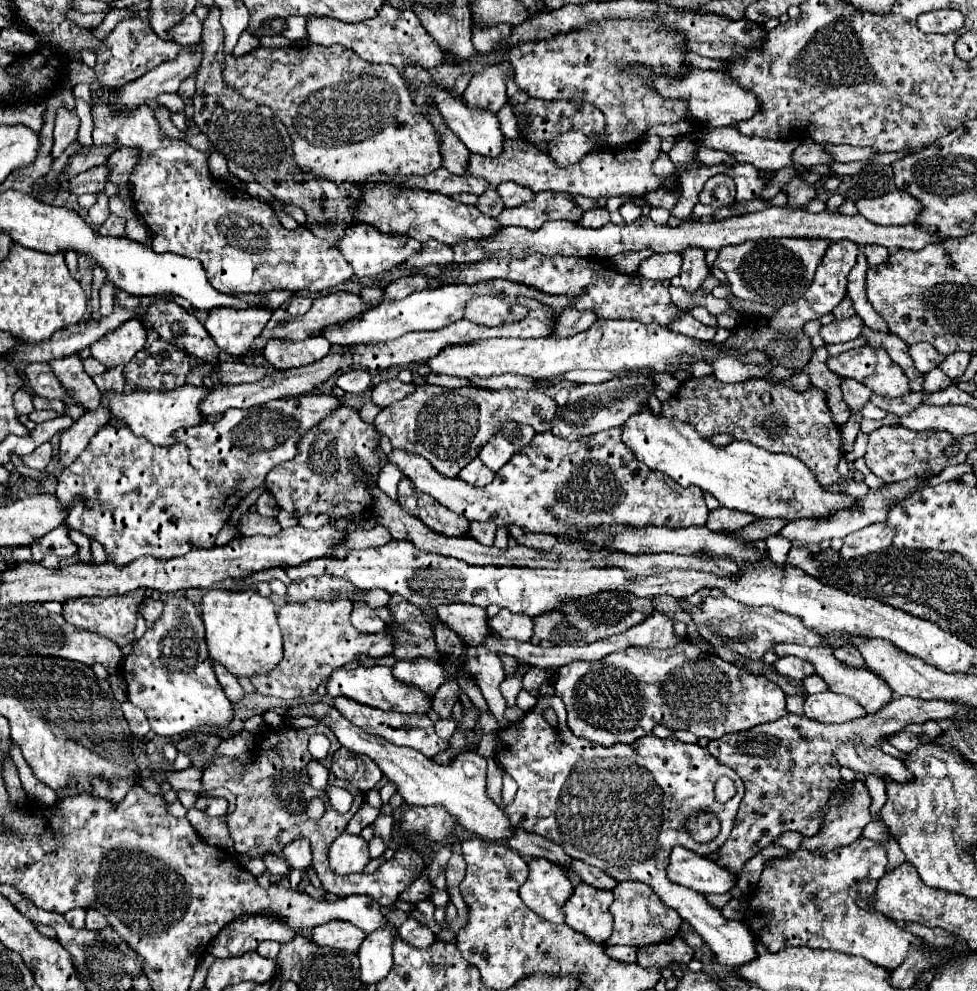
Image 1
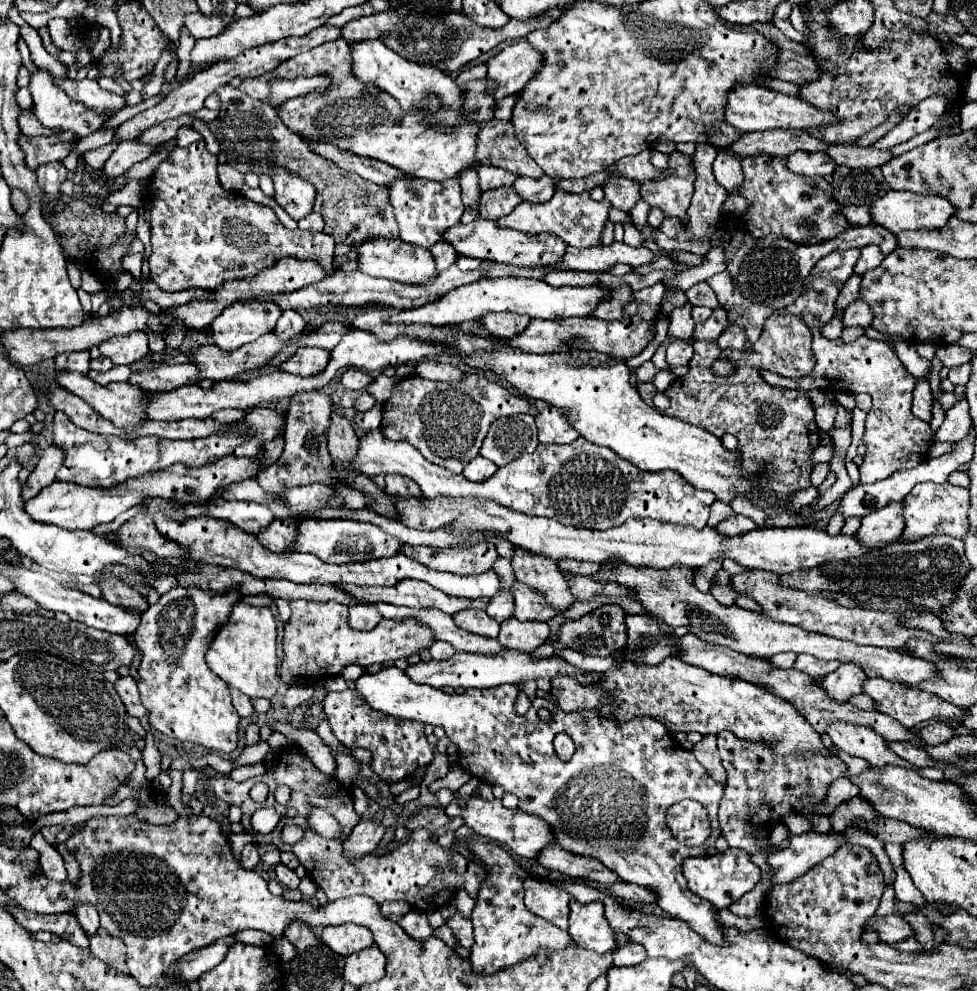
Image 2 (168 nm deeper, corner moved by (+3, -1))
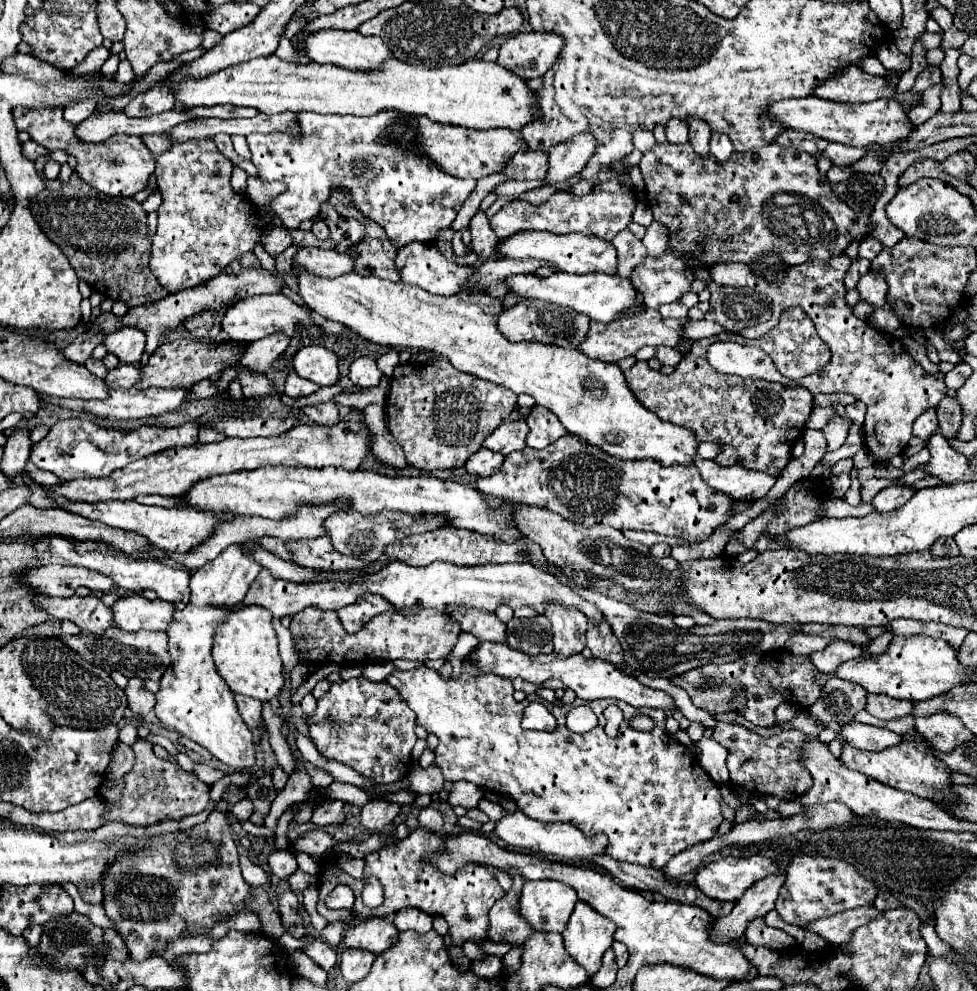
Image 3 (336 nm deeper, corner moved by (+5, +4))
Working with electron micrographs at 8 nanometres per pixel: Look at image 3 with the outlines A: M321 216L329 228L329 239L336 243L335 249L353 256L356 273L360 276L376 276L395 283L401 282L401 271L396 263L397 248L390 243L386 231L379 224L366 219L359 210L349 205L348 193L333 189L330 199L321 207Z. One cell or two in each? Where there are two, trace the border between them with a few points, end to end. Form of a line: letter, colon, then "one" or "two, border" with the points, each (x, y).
A: one

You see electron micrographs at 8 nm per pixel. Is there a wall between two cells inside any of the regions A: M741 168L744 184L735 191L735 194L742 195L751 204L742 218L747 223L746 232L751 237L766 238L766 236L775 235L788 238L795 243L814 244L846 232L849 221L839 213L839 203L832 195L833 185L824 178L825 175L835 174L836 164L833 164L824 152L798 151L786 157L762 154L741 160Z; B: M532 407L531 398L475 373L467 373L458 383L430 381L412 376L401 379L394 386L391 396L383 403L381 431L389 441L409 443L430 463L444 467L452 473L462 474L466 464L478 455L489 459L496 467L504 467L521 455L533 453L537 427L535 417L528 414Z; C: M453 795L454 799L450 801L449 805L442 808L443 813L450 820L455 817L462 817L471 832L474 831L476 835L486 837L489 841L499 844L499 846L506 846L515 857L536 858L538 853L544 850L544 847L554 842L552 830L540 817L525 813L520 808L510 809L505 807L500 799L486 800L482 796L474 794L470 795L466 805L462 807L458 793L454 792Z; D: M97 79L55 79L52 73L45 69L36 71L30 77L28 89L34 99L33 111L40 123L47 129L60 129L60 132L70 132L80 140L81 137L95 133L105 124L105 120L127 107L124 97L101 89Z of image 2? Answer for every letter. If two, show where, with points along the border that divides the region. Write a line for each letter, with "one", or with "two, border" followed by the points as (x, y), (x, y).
A: two, border (785, 157), (784, 163), (792, 172), (805, 176), (819, 175), (823, 177)
B: two, border (527, 414), (516, 413), (494, 420), (481, 440), (479, 454)
C: one
D: two, border (57, 79), (57, 84), (73, 100), (80, 102), (97, 115), (106, 118)

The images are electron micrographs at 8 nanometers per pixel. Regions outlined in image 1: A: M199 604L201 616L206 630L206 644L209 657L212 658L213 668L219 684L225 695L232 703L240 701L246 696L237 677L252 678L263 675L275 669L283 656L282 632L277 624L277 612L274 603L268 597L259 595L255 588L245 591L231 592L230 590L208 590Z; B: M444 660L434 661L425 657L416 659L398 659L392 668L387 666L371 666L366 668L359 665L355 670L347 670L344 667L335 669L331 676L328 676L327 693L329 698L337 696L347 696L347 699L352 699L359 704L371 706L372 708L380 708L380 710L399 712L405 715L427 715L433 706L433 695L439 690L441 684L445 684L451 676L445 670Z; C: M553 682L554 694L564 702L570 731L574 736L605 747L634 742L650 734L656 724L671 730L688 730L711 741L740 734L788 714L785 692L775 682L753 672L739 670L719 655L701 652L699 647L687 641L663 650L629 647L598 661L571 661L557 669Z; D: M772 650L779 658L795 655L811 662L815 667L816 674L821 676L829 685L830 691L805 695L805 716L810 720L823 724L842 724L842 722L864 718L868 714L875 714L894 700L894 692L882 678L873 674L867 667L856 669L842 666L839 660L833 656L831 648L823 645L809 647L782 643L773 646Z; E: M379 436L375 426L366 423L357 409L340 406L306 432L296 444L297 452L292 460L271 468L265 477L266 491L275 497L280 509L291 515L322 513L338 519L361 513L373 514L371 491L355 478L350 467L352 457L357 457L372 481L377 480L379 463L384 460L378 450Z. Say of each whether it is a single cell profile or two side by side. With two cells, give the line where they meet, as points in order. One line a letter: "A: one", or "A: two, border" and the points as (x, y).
A: two, border (213, 662), (220, 663), (236, 677)
B: two, border (392, 668), (392, 674), (397, 679), (416, 684), (432, 695)
C: one
D: two, border (830, 691), (849, 695), (868, 713)
E: one

